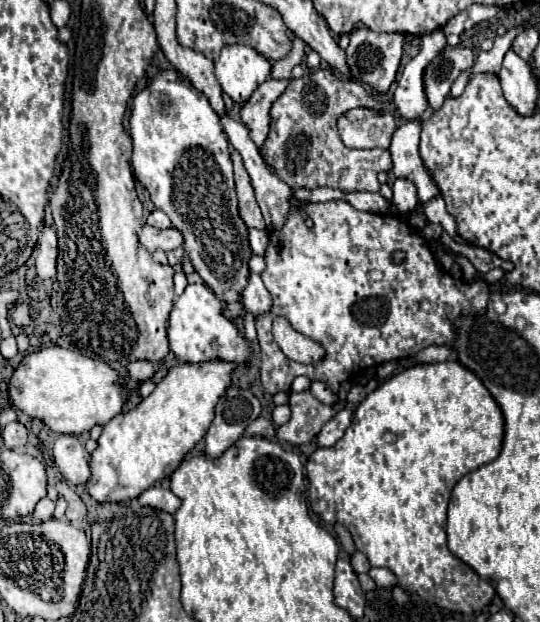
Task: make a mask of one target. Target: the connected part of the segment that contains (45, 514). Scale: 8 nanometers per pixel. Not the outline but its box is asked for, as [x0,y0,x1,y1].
[28,498,54,524]

